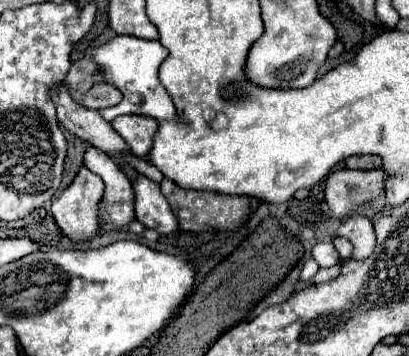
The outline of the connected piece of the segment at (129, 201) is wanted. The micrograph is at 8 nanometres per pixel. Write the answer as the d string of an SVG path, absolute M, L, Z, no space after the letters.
M89 147L85 151L83 165L99 175L105 183L105 195L99 205L99 221L103 221L101 233L111 233L129 225L135 219L133 187L121 167L95 147Z

